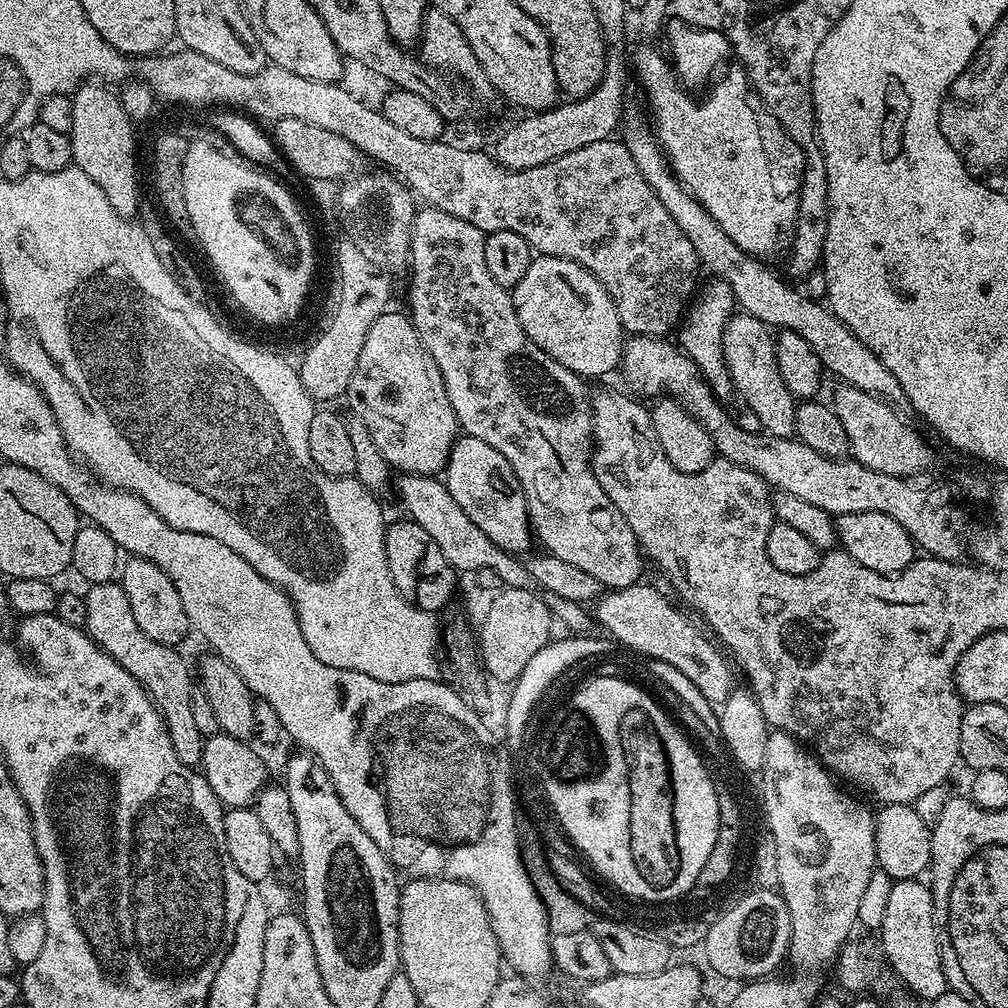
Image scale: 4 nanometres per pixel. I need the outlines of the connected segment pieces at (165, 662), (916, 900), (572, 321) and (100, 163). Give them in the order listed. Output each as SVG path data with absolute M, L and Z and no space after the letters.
M93 584L87 590L84 628L88 637L146 689L164 719L170 742L174 742L174 754L178 754L184 764L199 765L206 737L198 730L198 721L194 718L193 669L192 672L188 669L187 662L176 653L179 651L175 647L159 644L154 638L142 634L138 621L134 619L134 610L130 610L130 598L126 598L126 590L121 584Z
M915 879L893 883L890 899L886 902L886 915L882 917L882 926L878 929L879 947L895 979L899 983L901 980L913 997L931 1002L949 991L949 987L940 957L940 943L936 937L932 889L927 883L920 883L924 882Z
M537 255L530 262L530 270L526 270L522 282L518 282L516 287L511 289L511 293L518 322L522 322L522 330L526 330L537 348L550 354L550 358L554 358L581 378L604 376L615 368L617 371L624 352L626 333L620 325L616 303L606 294L598 278L590 274L590 270L578 266L578 262L570 258Z
M85 82L71 93L74 106L74 126L70 133L72 137L72 164L80 168L86 174L86 178L92 178L100 189L106 194L106 202L114 206L114 210L120 216L129 218L139 213L142 197L140 197L140 180L136 177L136 136L132 133L134 122L122 110L122 102L115 91L111 92L103 83Z

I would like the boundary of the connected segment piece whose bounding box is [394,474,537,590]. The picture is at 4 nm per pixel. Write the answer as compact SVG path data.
M401 475L395 481L394 492L400 495L400 500L404 503L407 519L413 520L434 542L438 545L438 550L442 550L442 555L446 557L446 562L456 569L457 573L475 574L478 570L494 570L498 574L501 585L506 588L517 588L518 590L533 590L537 587L534 578L530 578L530 570L527 563L519 555L507 552L498 547L474 522L470 522L466 510L450 498L450 490L444 485L443 479L434 476L409 476Z

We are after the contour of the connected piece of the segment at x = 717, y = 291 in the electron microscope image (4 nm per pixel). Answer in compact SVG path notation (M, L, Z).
M715 278L709 279L709 281L704 289L701 287L695 293L694 299L687 305L686 311L679 321L680 340L678 339L678 344L696 363L701 376L704 377L717 400L724 402L727 401L727 396L731 397L734 392L722 350L722 334L724 327L728 325L729 318L734 314L734 301L730 286L726 286L726 282Z

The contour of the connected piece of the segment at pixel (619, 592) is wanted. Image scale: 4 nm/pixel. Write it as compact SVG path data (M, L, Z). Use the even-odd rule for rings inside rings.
M647 582L605 591L595 601L594 620L599 627L601 624L605 628L604 632L617 645L625 644L644 656L653 656L653 661L668 662L686 674L712 705L724 704L734 691L733 665L726 658L724 661L716 650L717 645L707 635L704 637L658 589L651 588Z

